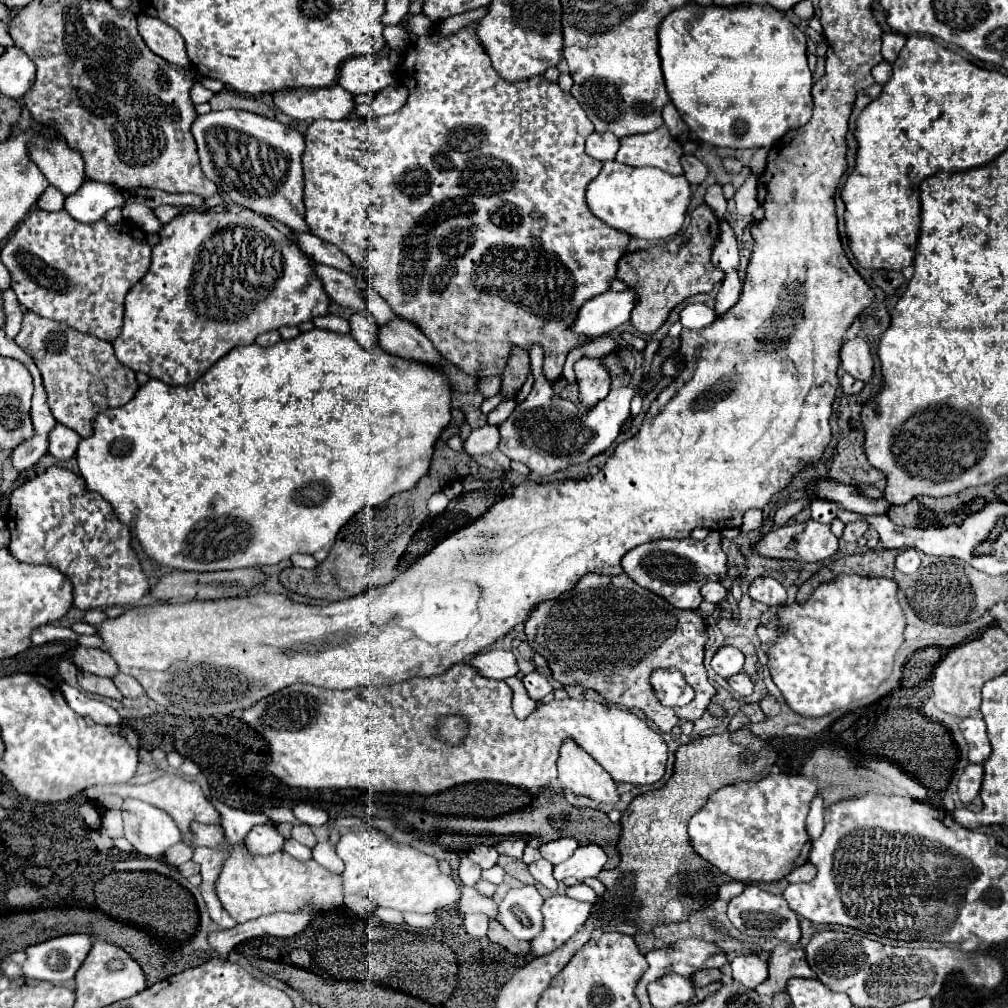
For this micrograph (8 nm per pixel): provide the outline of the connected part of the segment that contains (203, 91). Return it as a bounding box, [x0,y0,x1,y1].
[190,76,214,104]

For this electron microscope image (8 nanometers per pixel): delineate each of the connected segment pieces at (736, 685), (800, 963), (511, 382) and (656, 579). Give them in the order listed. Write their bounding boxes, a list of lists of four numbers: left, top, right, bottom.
[[728,672,754,696],[754,946,816,996],[502,346,530,398],[622,532,726,610]]

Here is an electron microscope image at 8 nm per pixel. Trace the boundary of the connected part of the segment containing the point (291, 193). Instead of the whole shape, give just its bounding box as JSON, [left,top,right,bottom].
[192,110,308,234]

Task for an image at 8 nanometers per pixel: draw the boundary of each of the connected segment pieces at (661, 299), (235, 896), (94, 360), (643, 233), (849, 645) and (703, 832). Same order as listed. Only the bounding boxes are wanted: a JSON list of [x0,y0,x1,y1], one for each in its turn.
[[616,204,722,334],[214,842,344,924],[16,312,138,438],[586,160,690,240],[768,574,906,718],[688,774,818,882]]

